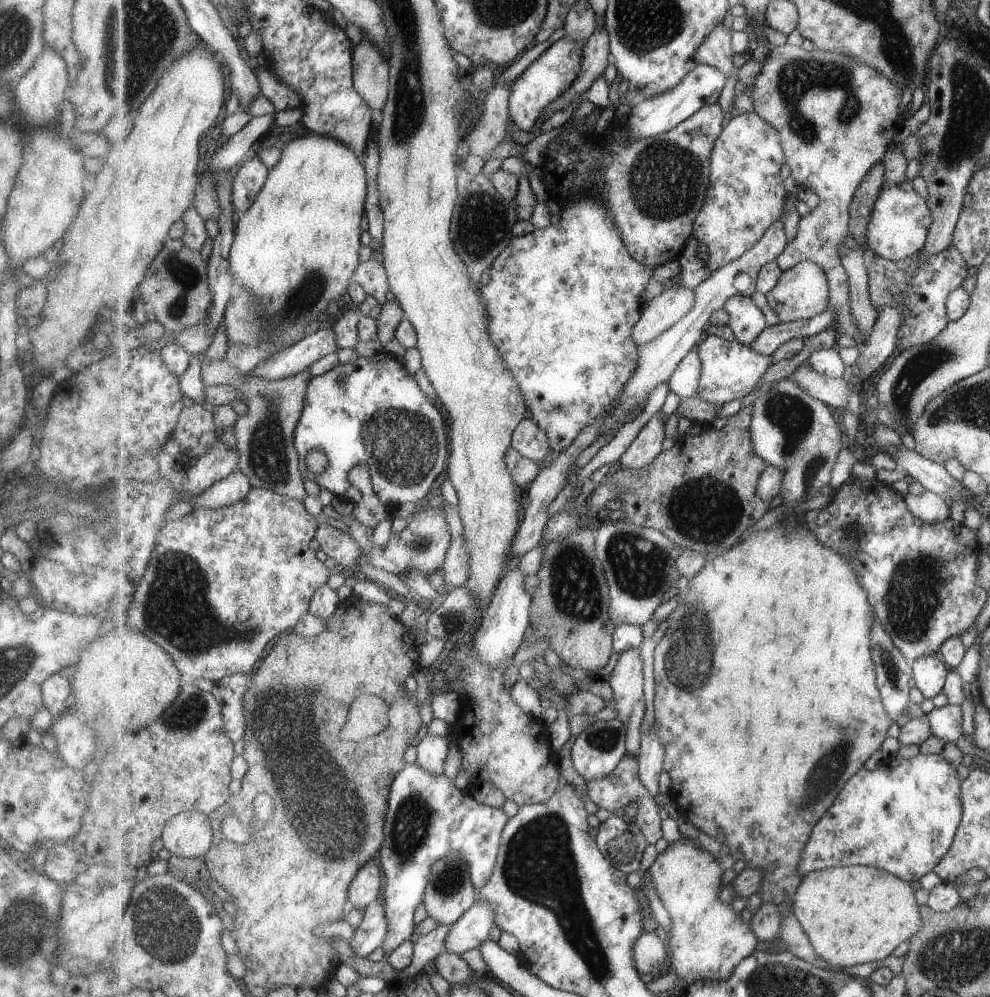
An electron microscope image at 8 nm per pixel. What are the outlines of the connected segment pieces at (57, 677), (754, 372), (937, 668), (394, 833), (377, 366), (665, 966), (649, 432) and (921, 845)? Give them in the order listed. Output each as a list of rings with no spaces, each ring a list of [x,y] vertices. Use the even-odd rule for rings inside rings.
[[[63,672],[50,674],[44,681],[41,681],[41,705],[47,708],[51,720],[68,710],[65,707],[65,700],[71,691],[70,681],[70,678],[65,677]]]
[[[708,335],[698,346],[698,355],[702,362],[702,372],[698,374],[700,383],[697,397],[708,403],[721,405],[731,400],[745,398],[755,384],[769,370],[771,358],[759,354],[749,345],[742,345],[737,340],[727,341],[715,335]]]
[[[937,656],[921,657],[913,664],[912,678],[916,688],[924,698],[935,698],[944,692],[947,675],[950,668],[945,666],[945,661]]]
[[[416,762],[407,764],[394,778],[388,796],[388,811],[385,817],[384,845],[378,854],[379,863],[384,872],[383,902],[386,905],[388,920],[388,935],[382,944],[386,959],[392,952],[408,940],[416,931],[415,912],[417,906],[424,900],[425,889],[429,884],[434,864],[444,859],[451,851],[457,851],[463,856],[471,870],[474,886],[479,890],[484,887],[495,870],[501,839],[504,828],[508,825],[509,816],[502,809],[494,809],[477,802],[476,798],[466,795],[466,792],[457,788],[453,781],[447,780],[447,776],[435,775],[425,772]]]
[[[384,350],[377,351],[370,357],[358,357],[355,361],[338,363],[329,372],[310,380],[304,409],[294,434],[294,445],[300,456],[300,468],[304,480],[309,475],[319,487],[325,488],[341,499],[355,503],[359,500],[358,492],[347,480],[347,474],[353,466],[363,464],[370,468],[372,488],[381,502],[391,509],[404,502],[422,505],[432,494],[431,484],[448,465],[450,450],[447,450],[447,417],[419,388],[419,384],[405,372],[401,360],[391,357]],[[319,449],[328,456],[329,466],[323,474],[311,474],[306,468],[306,456],[310,450]]]
[[[656,930],[645,932],[637,940],[635,948],[636,967],[640,973],[650,974],[653,979],[667,974],[672,968],[672,954],[668,944]]]
[[[656,413],[621,455],[619,459],[621,466],[642,471],[664,451],[663,440],[665,424],[661,420],[661,414]]]
[[[899,752],[893,753],[884,757],[878,768],[872,771],[861,769],[848,780],[833,806],[813,826],[812,837],[800,862],[800,871],[805,876],[831,867],[861,865],[886,870],[907,882],[921,880],[932,873],[952,849],[963,816],[962,780],[951,761],[943,754],[920,752],[913,758],[905,758]]]

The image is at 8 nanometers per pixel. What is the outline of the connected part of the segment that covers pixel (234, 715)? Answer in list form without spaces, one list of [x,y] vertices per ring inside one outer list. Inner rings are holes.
[[[237,673],[213,683],[211,693],[221,703],[224,713],[224,729],[233,742],[244,740],[246,716],[243,697],[250,687],[250,673]]]

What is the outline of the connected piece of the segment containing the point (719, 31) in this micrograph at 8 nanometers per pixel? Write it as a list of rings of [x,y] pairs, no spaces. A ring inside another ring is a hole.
[[[721,24],[699,47],[697,60],[700,64],[718,68],[730,77],[736,72],[733,67],[735,53],[732,47],[732,34],[729,34],[727,28]]]

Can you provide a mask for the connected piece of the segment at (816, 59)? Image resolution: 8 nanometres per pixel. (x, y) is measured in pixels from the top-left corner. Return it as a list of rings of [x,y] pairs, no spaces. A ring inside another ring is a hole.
[[[768,42],[766,44],[760,44],[757,43],[759,45],[764,45],[769,49],[768,54],[766,55],[765,60],[763,61],[763,66],[762,69],[760,70],[760,73],[757,76],[757,80],[755,81],[755,84],[752,86],[752,102],[753,102],[753,106],[754,106],[754,111],[755,113],[757,113],[761,118],[764,118],[771,126],[775,127],[775,130],[777,130],[777,132],[779,133],[783,148],[784,148],[784,153],[786,156],[786,164],[789,166],[790,170],[791,170],[791,180],[794,181],[795,185],[800,185],[800,187],[804,188],[804,189],[810,189],[811,191],[815,192],[815,194],[817,194],[819,196],[819,205],[817,206],[817,208],[815,208],[813,210],[813,212],[808,213],[807,215],[805,215],[804,217],[802,217],[802,219],[800,220],[800,227],[799,230],[797,231],[796,237],[793,240],[790,240],[788,242],[787,248],[785,248],[785,250],[783,251],[782,255],[779,255],[777,257],[777,264],[779,264],[779,266],[781,266],[781,268],[783,270],[787,270],[790,268],[793,268],[793,266],[795,266],[796,264],[799,264],[799,262],[804,261],[804,260],[810,260],[811,262],[817,263],[819,266],[822,266],[825,269],[826,274],[828,275],[828,281],[830,284],[830,305],[828,306],[829,309],[831,309],[834,314],[836,315],[836,322],[834,325],[835,331],[837,332],[837,336],[851,336],[851,338],[854,339],[855,342],[855,346],[857,348],[859,347],[863,347],[866,344],[866,336],[861,332],[861,329],[857,326],[856,320],[854,319],[854,314],[852,313],[852,298],[850,297],[850,290],[851,290],[851,286],[850,286],[850,282],[849,282],[849,275],[848,275],[848,271],[846,270],[846,268],[844,267],[844,263],[841,260],[841,247],[844,245],[844,240],[851,235],[851,230],[850,230],[850,220],[851,220],[851,215],[850,215],[850,204],[853,202],[853,197],[854,194],[856,193],[857,188],[859,188],[859,185],[861,184],[862,178],[865,178],[865,175],[869,172],[870,168],[873,168],[873,166],[875,166],[878,162],[881,162],[884,160],[884,156],[885,153],[888,152],[888,148],[889,145],[891,145],[891,140],[893,140],[893,136],[895,136],[895,134],[898,133],[899,127],[901,125],[901,122],[903,121],[903,114],[899,114],[899,104],[901,104],[901,89],[896,85],[896,83],[891,82],[891,79],[888,79],[887,77],[885,77],[884,75],[882,75],[880,73],[880,71],[875,70],[875,67],[869,66],[868,64],[865,64],[861,61],[857,61],[854,58],[848,57],[847,55],[844,55],[843,53],[838,53],[835,51],[822,51],[821,49],[817,49],[817,48],[812,48],[811,51],[807,51],[805,50],[805,48],[801,48],[795,45],[789,45],[787,43],[785,43],[784,45],[780,45],[777,47],[773,47],[772,45],[770,45]]]

